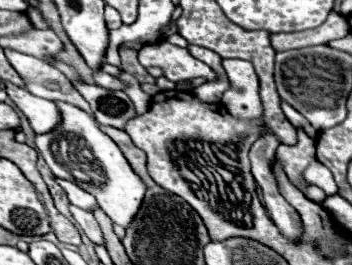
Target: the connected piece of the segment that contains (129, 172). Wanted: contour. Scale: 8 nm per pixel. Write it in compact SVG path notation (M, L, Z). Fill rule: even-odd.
M56 102L56 106L62 116L58 124L60 128L54 128L54 132L36 134L34 144L38 154L44 158L44 162L54 172L54 176L60 176L64 180L76 182L78 186L86 188L114 224L128 228L130 220L136 216L144 198L146 188L142 180L138 180L136 172L130 168L128 160L122 156L114 140L110 140L110 136L106 136L98 128L94 116L68 102Z

